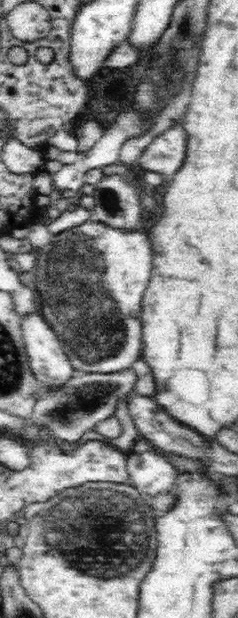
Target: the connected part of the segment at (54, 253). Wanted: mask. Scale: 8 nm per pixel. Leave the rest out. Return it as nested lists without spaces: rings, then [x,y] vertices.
[[[88,220],[87,223],[83,223],[81,227],[75,227],[75,229],[69,229],[63,233],[54,235],[52,242],[48,243],[43,249],[38,250],[37,264],[33,269],[36,277],[36,292],[33,297],[38,302],[38,307],[41,315],[48,321],[51,329],[57,334],[57,337],[62,341],[62,346],[66,356],[69,358],[73,370],[83,371],[85,373],[115,373],[121,372],[125,369],[132,369],[132,365],[139,361],[143,357],[143,321],[139,319],[139,313],[141,313],[142,305],[141,299],[143,299],[143,291],[147,289],[147,283],[152,276],[153,269],[153,250],[150,243],[149,235],[145,235],[144,231],[118,231],[109,225],[103,223],[95,223]]]

